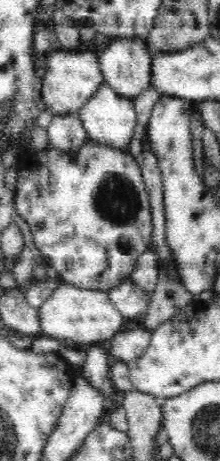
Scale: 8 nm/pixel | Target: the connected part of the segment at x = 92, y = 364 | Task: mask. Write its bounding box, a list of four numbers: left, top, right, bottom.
[80,344,117,403]

